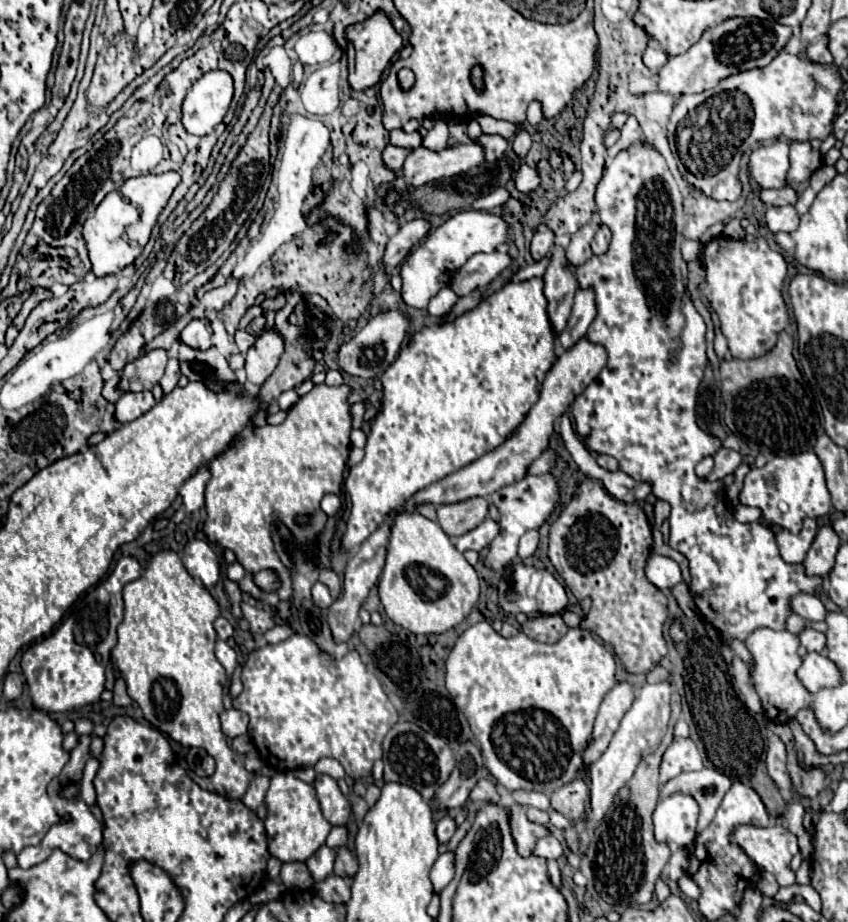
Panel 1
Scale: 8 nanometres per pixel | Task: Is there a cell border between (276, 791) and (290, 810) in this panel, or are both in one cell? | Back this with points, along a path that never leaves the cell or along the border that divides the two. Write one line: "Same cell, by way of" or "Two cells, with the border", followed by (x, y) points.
Same cell, by way of (281, 803)

